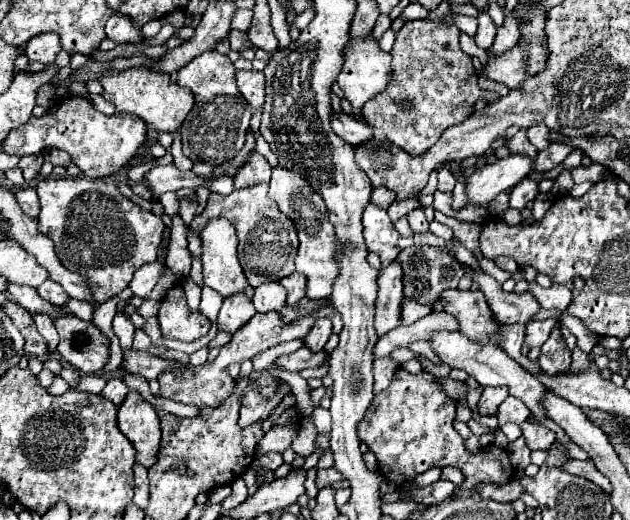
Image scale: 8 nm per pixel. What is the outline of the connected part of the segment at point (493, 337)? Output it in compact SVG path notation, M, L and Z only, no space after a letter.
M449 288L439 294L439 300L443 302L443 310L459 320L459 332L481 344L499 342L501 336L497 336L497 330L501 324L493 320L489 306L485 304L485 296L479 290L471 292Z

